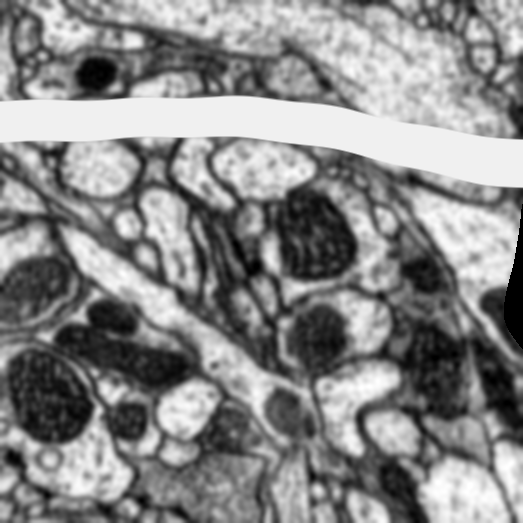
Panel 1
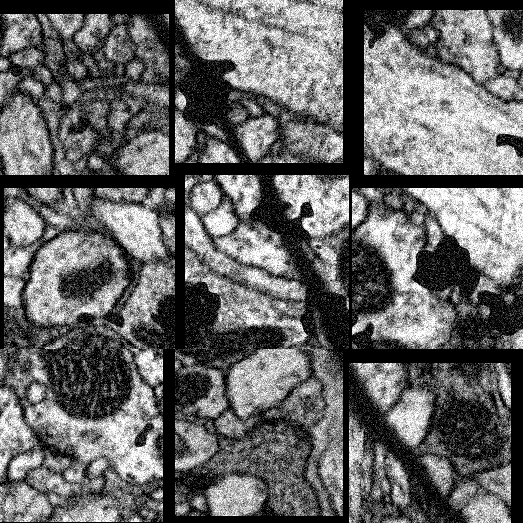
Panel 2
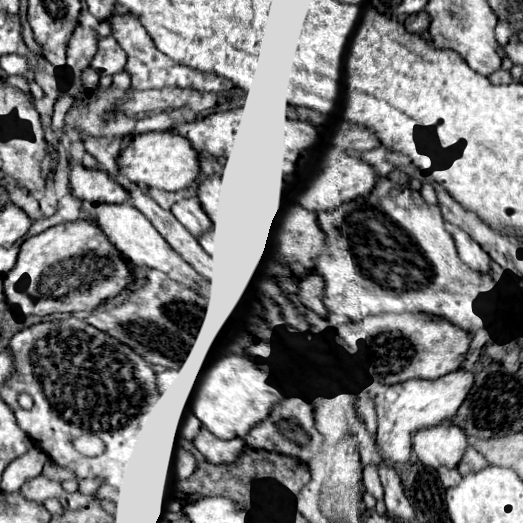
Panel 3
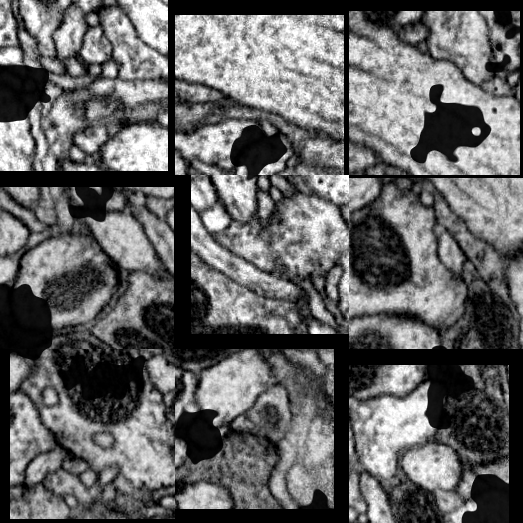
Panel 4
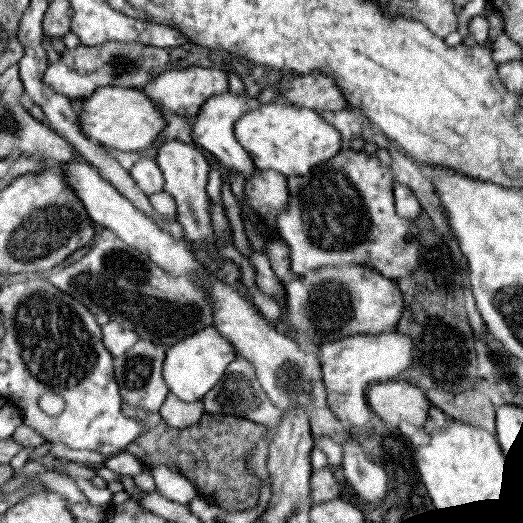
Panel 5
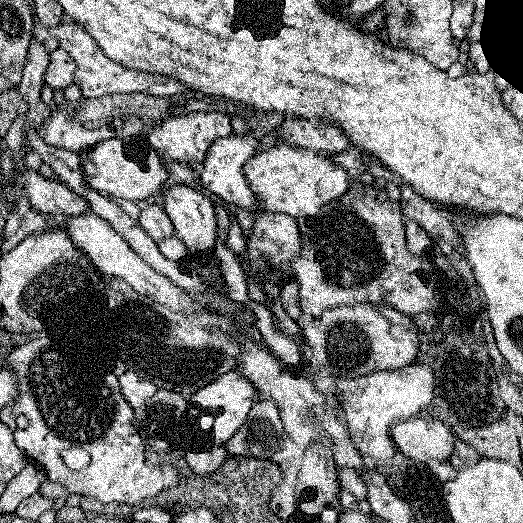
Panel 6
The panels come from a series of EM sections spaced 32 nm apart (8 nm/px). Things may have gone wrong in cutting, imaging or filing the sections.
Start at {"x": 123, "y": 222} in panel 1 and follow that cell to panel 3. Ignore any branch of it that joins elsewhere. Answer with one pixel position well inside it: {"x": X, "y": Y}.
{"x": 192, "y": 215}

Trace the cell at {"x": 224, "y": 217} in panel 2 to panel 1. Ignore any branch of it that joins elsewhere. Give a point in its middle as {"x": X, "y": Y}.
{"x": 147, "y": 256}

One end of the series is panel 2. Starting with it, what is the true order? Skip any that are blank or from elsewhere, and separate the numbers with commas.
2, 4, 3, 6, 5, 1

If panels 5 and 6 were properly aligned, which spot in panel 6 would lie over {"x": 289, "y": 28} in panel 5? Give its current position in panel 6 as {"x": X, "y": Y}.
{"x": 290, "y": 69}

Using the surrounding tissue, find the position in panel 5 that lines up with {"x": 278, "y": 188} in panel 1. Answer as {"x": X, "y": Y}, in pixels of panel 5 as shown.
{"x": 300, "y": 161}

